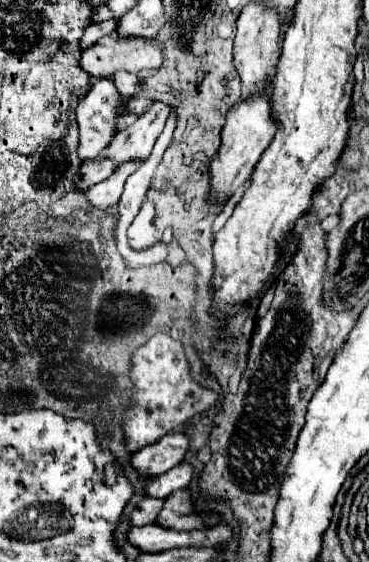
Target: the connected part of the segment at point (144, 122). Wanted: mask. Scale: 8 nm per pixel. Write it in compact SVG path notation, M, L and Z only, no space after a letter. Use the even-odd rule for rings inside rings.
M156 101L150 109L138 115L132 125L116 135L116 141L112 141L112 145L104 149L104 153L100 153L100 159L108 157L114 159L118 165L132 159L146 159L158 135L164 131L170 109L172 107L168 103Z

